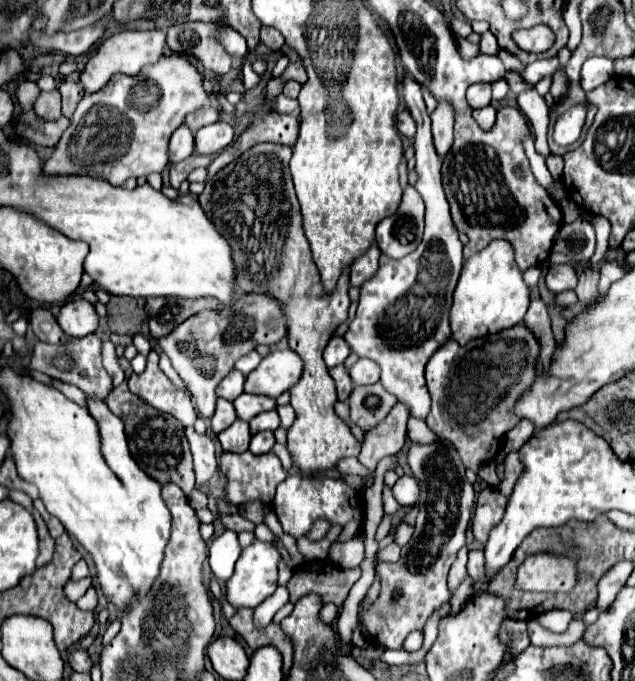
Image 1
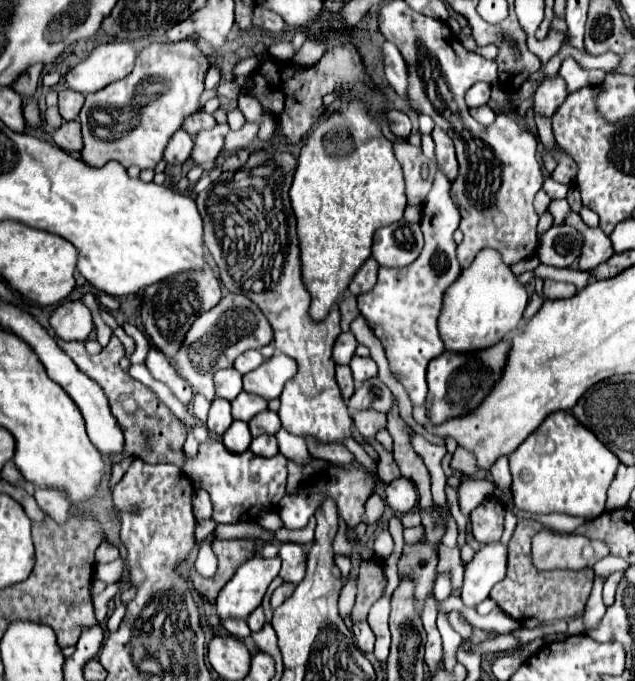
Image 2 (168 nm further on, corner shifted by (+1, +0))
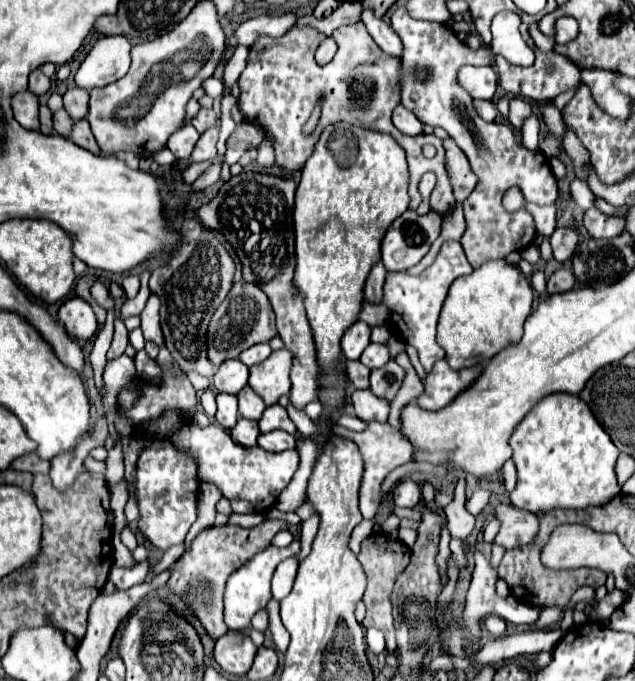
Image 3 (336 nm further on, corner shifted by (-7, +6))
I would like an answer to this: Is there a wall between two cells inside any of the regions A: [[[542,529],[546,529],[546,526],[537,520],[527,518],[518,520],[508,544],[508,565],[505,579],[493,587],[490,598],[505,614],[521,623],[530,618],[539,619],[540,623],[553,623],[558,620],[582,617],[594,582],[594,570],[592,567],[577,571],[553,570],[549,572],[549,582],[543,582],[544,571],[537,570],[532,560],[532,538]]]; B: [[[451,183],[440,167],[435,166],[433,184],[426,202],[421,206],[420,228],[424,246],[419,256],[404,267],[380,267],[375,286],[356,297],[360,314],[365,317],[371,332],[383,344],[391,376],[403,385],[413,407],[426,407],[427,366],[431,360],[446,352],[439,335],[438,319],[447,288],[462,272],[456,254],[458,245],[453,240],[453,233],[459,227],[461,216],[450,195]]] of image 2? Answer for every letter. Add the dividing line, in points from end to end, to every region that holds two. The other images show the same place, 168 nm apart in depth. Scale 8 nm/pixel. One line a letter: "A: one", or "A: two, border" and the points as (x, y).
A: one
B: one

